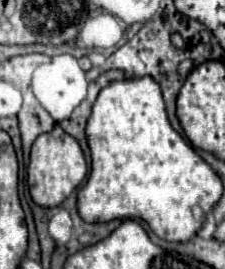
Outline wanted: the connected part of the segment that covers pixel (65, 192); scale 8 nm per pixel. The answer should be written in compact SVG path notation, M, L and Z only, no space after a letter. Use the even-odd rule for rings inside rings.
M45 133L39 135L31 149L27 183L33 201L41 207L57 207L61 205L73 189L77 189L87 175L87 161L75 137L69 133Z

